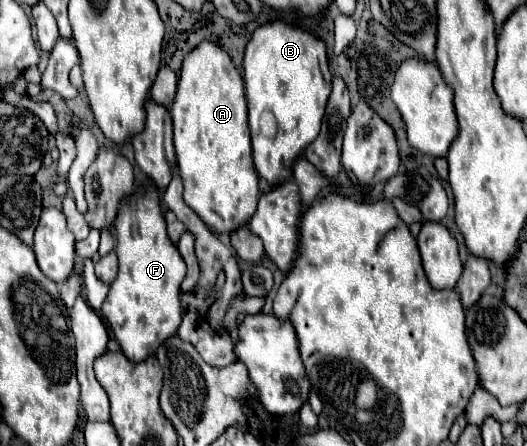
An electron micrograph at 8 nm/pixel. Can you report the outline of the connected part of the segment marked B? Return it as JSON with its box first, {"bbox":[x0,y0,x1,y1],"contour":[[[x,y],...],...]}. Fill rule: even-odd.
{"bbox":[244,21,332,185],"contour":[[[272,21],[262,25],[254,31],[252,39],[244,51],[244,87],[246,87],[246,101],[248,101],[248,123],[250,123],[250,137],[252,137],[252,159],[256,173],[266,179],[270,185],[280,185],[292,177],[292,161],[316,139],[320,131],[320,123],[324,117],[324,107],[328,103],[328,95],[332,89],[330,71],[326,65],[326,45],[316,39],[312,33],[290,27],[282,21]],[[262,111],[271,120],[278,123],[278,133],[274,139],[268,139],[260,133],[260,115]]]}

